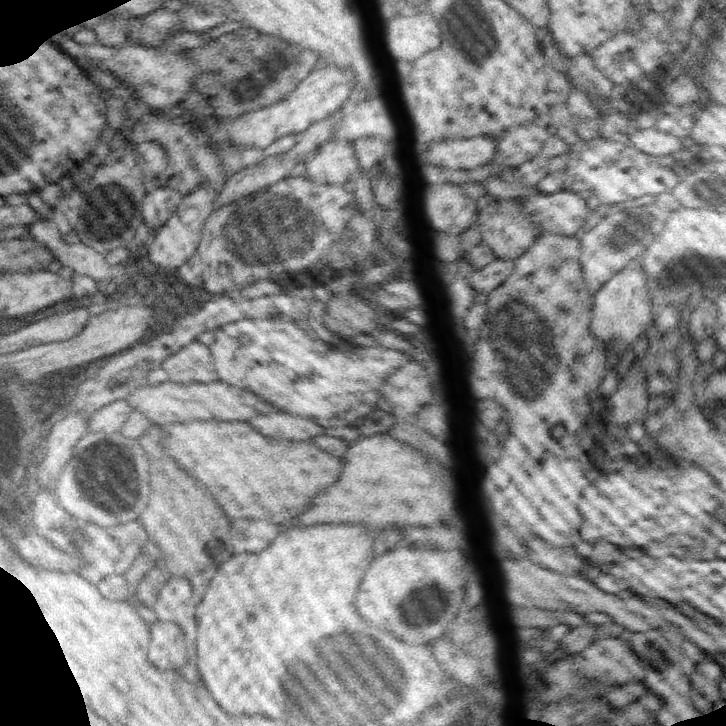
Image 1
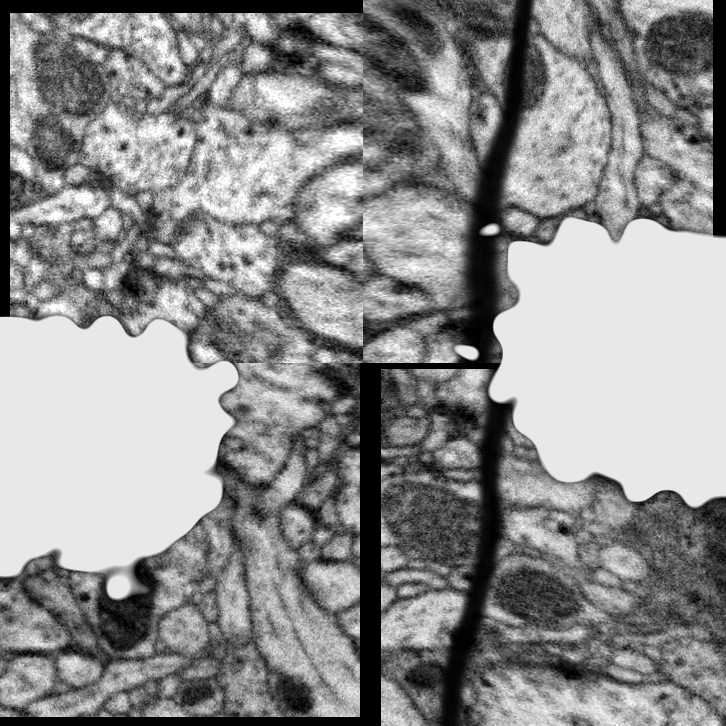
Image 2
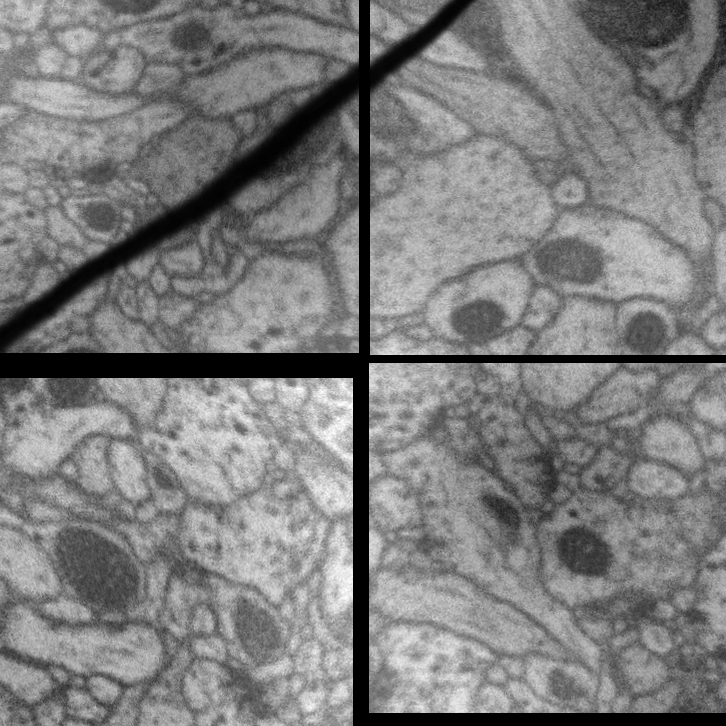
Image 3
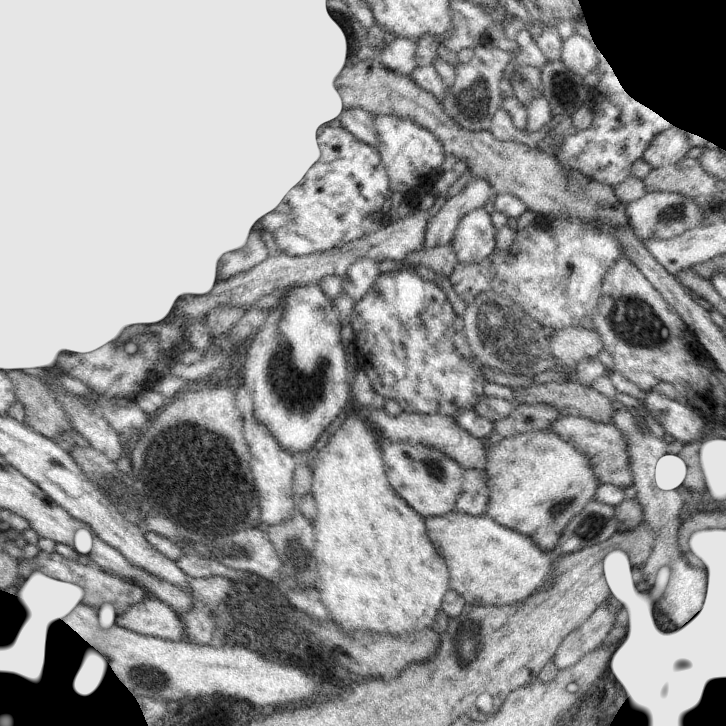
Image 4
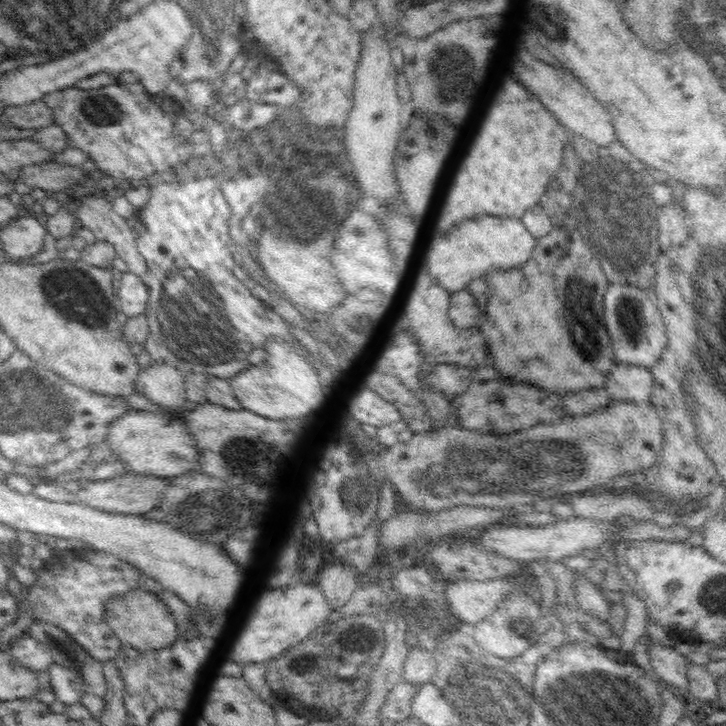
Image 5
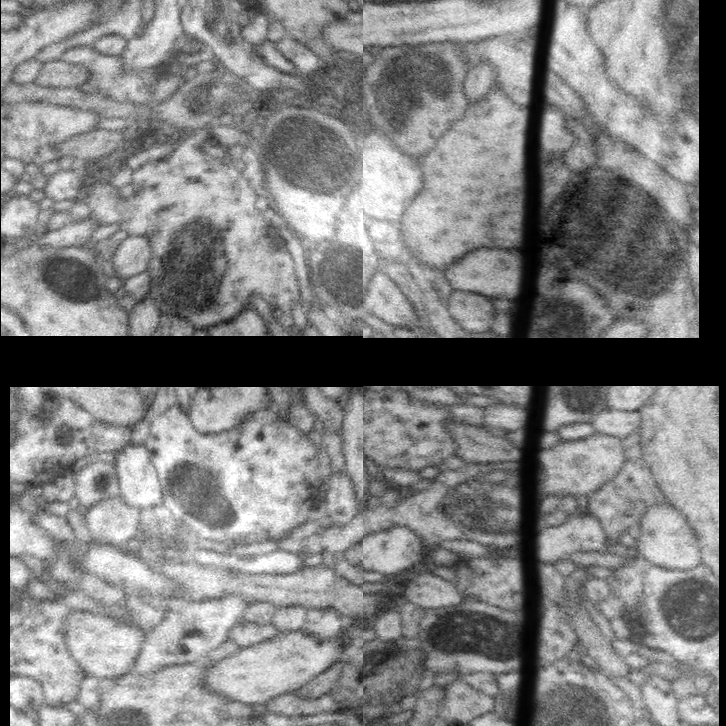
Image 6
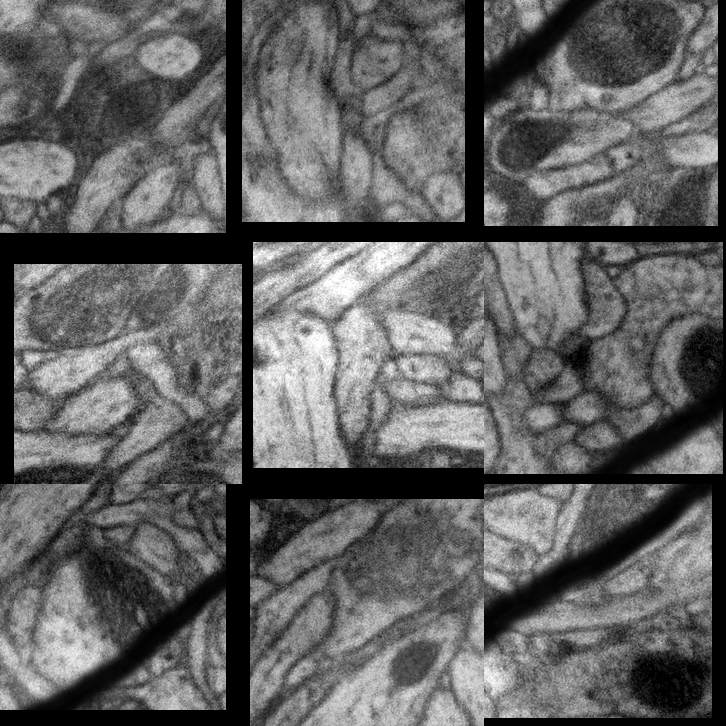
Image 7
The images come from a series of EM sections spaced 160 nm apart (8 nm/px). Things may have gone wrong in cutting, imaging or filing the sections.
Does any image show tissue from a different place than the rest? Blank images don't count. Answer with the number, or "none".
7

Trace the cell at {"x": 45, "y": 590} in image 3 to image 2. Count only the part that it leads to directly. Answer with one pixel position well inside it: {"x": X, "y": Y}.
{"x": 186, "y": 631}

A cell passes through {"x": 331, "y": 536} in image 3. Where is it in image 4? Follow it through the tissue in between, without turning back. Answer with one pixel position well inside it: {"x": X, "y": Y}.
{"x": 441, "y": 229}

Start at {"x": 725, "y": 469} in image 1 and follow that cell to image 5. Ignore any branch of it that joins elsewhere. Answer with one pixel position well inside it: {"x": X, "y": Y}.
{"x": 97, "y": 214}

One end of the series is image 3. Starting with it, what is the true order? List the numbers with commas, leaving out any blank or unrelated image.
3, 4, 6, 5, 1, 2

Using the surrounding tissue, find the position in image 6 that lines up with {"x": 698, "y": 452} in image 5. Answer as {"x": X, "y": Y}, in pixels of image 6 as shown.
{"x": 652, "y": 472}

